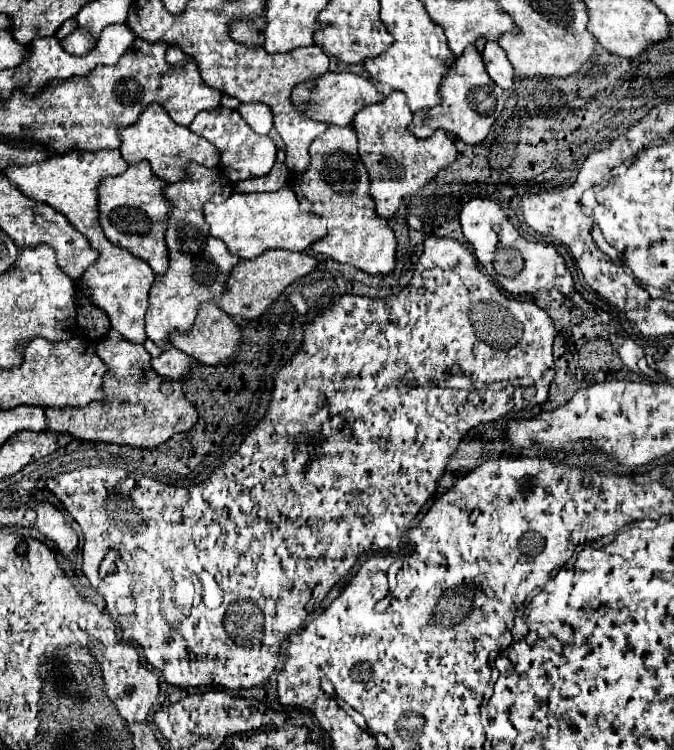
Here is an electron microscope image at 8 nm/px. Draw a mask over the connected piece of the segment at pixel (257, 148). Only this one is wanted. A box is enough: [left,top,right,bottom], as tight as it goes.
[191,107,275,183]

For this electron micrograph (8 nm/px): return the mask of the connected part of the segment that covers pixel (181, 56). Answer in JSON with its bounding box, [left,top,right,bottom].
[165,45,191,65]

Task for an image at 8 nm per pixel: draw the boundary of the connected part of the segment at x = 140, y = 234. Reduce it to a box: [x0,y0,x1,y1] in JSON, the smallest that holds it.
[99,161,171,275]

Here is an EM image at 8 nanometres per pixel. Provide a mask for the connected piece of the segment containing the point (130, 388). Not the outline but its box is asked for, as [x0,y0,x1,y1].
[45,329,197,447]

